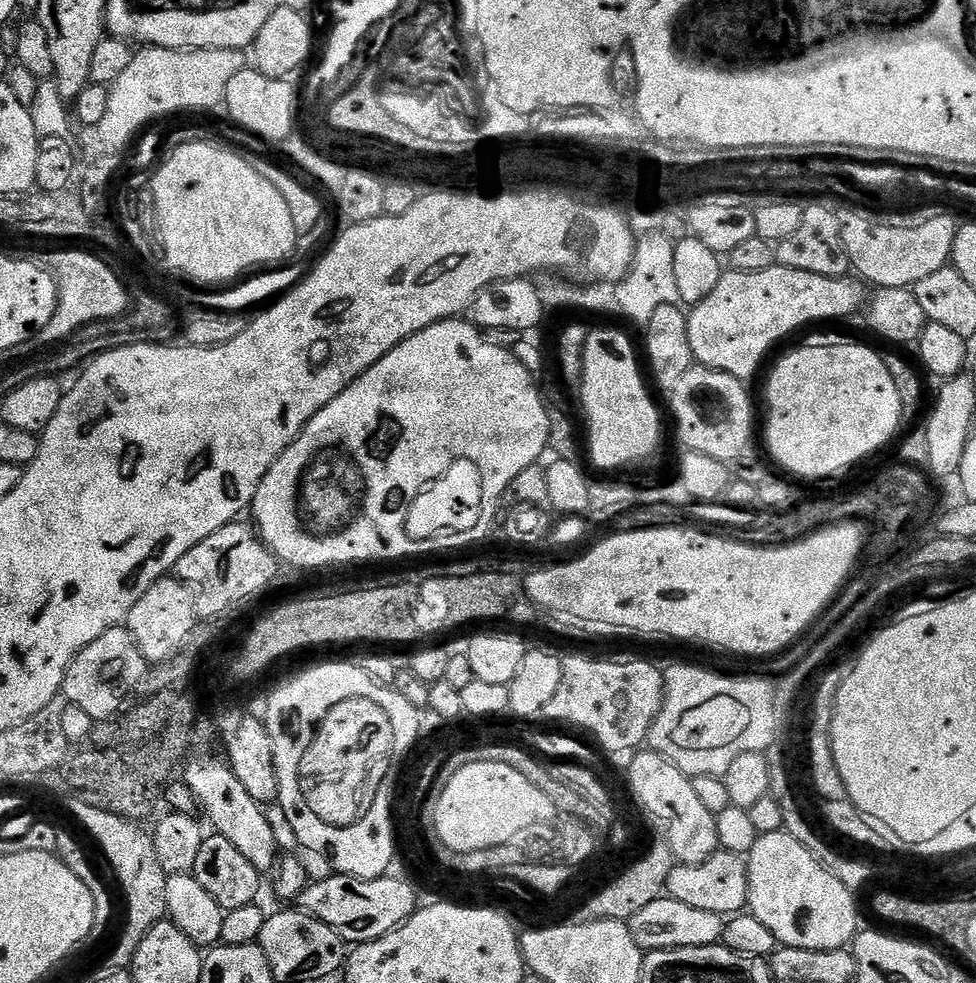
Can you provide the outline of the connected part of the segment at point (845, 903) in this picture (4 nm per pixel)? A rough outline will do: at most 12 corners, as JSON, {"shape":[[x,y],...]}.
{"shape":[[781,830],[757,835],[748,908],[786,948],[851,945],[854,892]]}

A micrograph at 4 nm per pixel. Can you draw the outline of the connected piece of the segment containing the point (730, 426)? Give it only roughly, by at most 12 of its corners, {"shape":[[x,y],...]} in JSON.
{"shape":[[694,366],[670,393],[687,451],[735,462],[752,400],[739,376]]}

